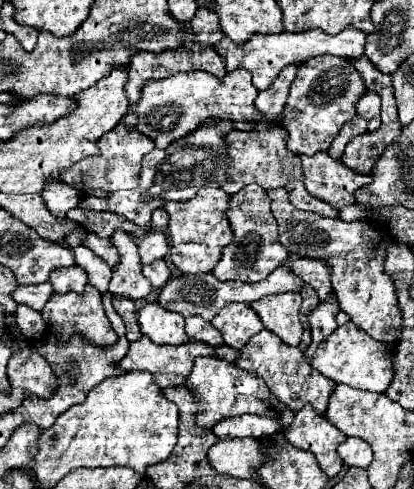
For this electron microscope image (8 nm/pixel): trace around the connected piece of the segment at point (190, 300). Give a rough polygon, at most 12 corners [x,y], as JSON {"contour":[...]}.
{"contour":[[286,267],[258,283],[212,273],[170,279],[156,301],[182,317],[212,321],[226,303],[300,291]]}

